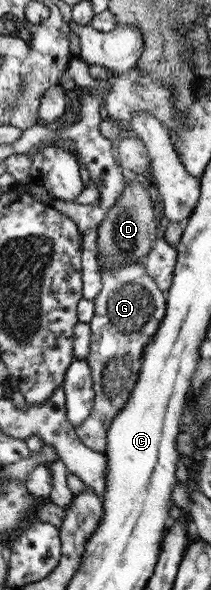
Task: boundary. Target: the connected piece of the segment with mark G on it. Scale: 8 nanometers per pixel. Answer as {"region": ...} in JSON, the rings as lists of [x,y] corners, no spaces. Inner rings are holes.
{"region":[[[143,262],[118,264],[111,271],[101,271],[103,288],[92,300],[94,314],[90,321],[90,349],[86,361],[94,380],[94,407],[90,417],[73,428],[85,446],[103,454],[107,429],[126,405],[141,368],[144,348],[166,316],[166,295],[147,274]]]}

